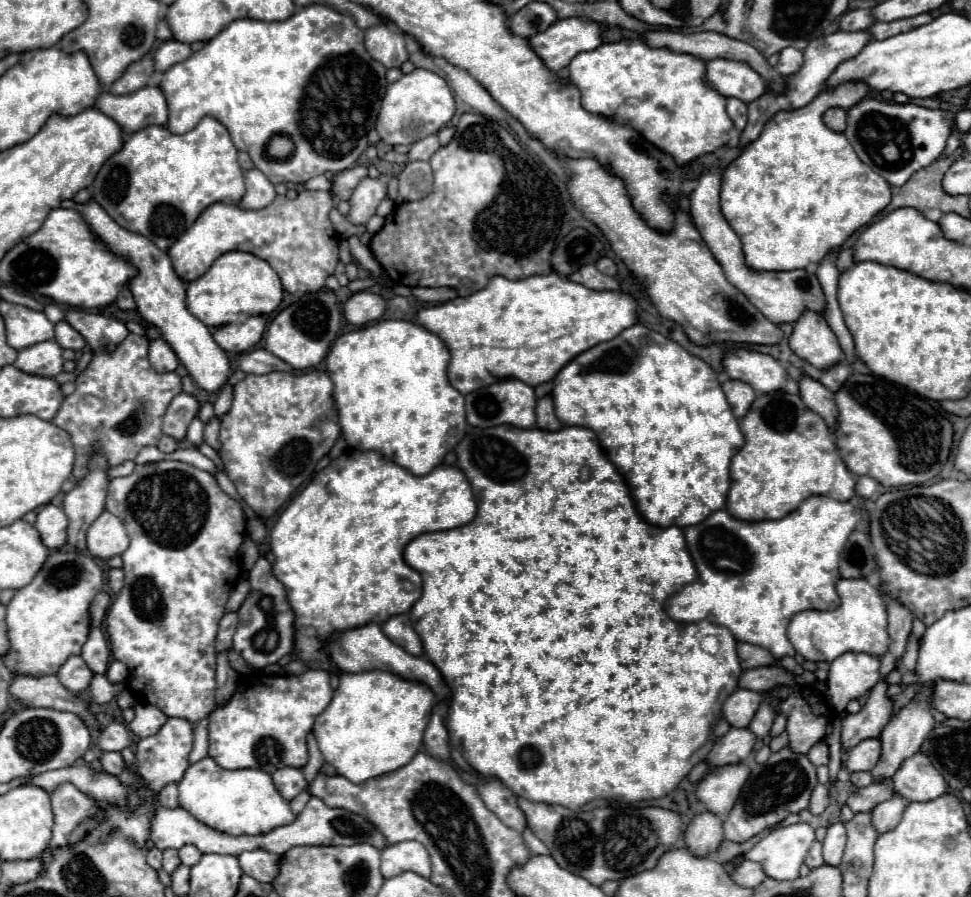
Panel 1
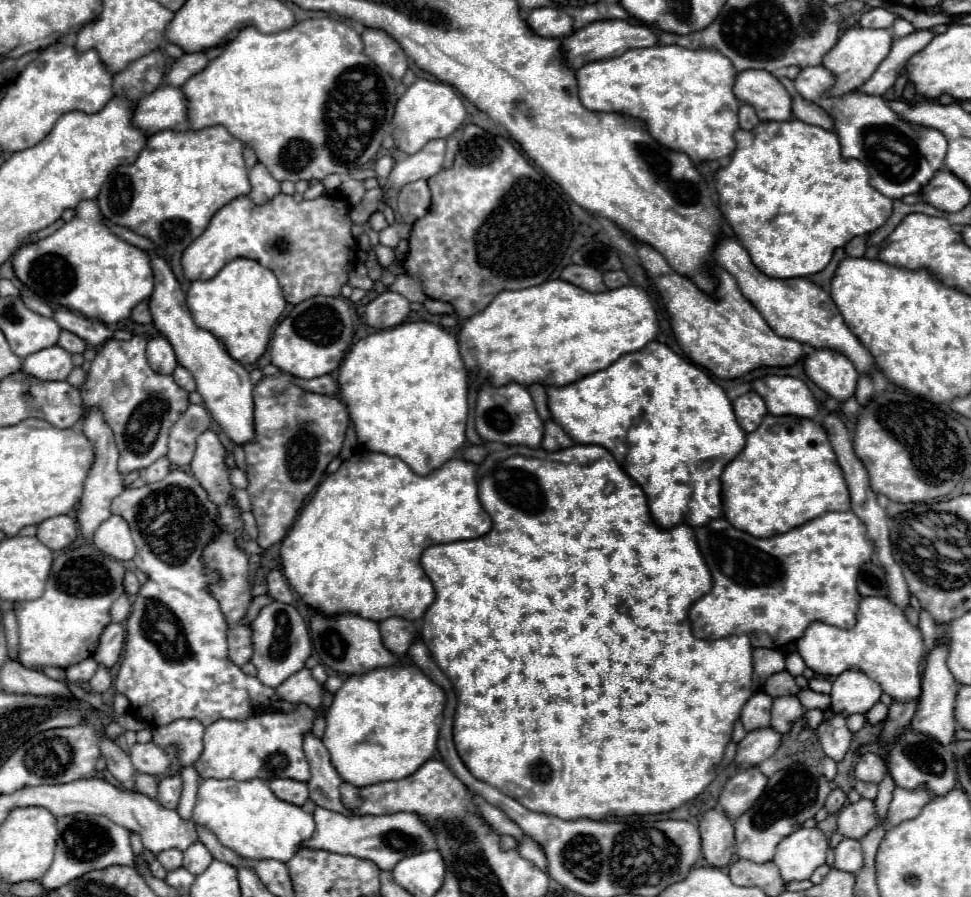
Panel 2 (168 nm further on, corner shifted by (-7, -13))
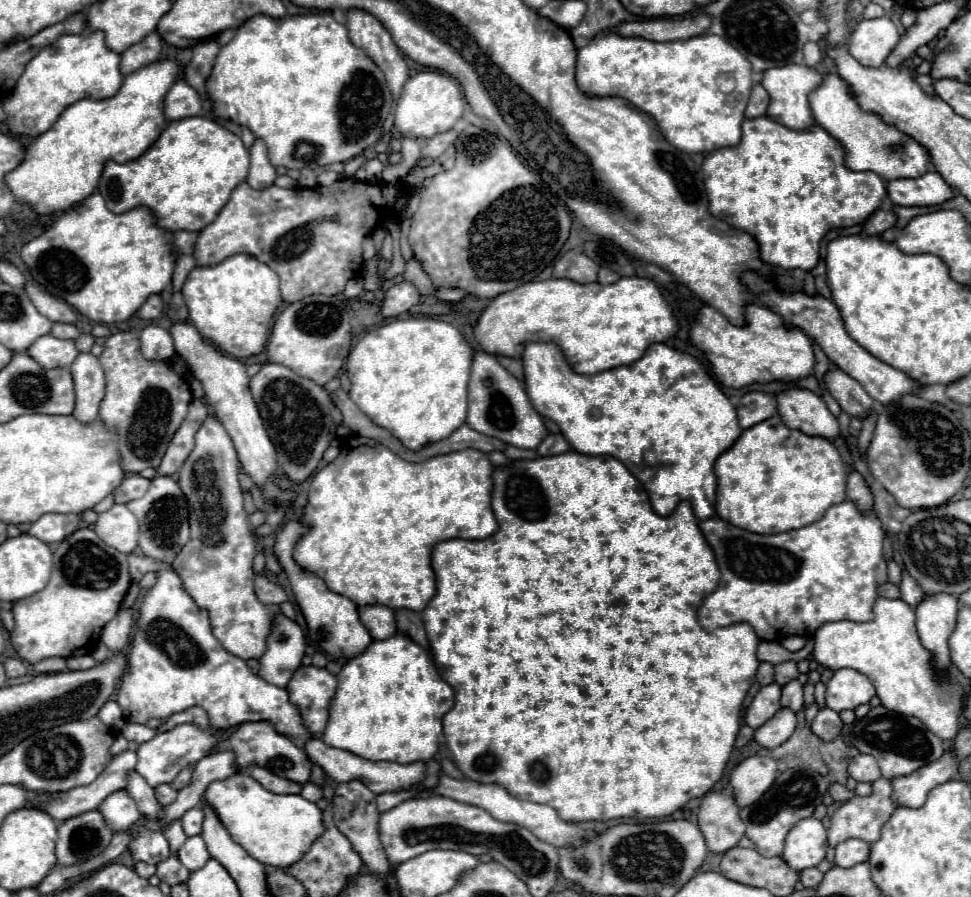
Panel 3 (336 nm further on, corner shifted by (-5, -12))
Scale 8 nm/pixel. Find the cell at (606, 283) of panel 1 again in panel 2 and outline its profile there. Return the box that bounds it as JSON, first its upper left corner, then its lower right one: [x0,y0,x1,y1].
[561,264,607,292]

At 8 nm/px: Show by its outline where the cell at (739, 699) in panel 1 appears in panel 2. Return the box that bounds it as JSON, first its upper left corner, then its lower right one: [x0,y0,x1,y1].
[741,690,773,732]

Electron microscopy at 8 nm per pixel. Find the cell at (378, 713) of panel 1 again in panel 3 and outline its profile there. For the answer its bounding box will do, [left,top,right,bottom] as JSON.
[321,633,453,763]

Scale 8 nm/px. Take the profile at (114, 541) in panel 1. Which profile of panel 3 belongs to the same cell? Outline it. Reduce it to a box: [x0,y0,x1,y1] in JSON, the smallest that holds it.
[95,505,139,553]

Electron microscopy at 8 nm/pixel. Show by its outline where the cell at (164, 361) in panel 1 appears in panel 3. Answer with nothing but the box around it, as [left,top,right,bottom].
[141,325,175,361]

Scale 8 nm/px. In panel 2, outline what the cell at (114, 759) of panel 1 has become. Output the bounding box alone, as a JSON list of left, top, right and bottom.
[137,774,159,800]

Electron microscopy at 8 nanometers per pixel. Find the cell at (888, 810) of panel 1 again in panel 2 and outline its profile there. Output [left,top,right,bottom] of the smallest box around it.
[887,786,933,826]

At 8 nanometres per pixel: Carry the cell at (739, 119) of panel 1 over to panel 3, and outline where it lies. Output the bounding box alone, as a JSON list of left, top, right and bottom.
[745,85,769,119]

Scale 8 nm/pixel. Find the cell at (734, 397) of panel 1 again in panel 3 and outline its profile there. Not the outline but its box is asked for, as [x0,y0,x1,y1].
[737,391,777,429]

